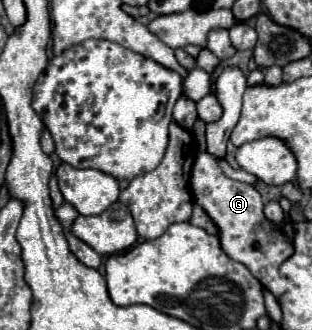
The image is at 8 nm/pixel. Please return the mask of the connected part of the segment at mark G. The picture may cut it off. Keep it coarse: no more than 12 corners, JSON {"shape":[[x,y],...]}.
{"shape":[[197,156],[195,204],[225,254],[279,300],[293,242],[265,218],[261,194]]}

